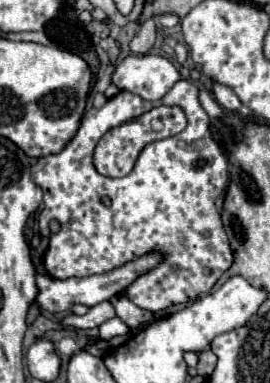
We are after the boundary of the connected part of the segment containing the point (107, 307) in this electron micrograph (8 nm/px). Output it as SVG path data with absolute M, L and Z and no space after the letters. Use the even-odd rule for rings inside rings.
M103 301L95 307L91 307L85 315L69 315L63 319L65 325L73 327L73 329L93 329L99 327L101 323L105 323L107 319L115 317L115 309L109 301Z

